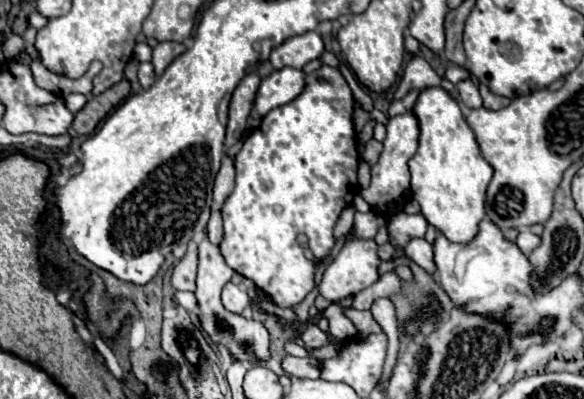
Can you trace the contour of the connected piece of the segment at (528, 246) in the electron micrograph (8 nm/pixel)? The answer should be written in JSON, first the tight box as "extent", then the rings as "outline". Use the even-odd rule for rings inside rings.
{"extent":[516,230,540,254],"outline":[[[520,230],[518,238],[516,238],[516,246],[518,246],[524,254],[530,254],[538,244],[540,244],[540,238],[538,238],[536,234],[532,234],[530,230]]]}

